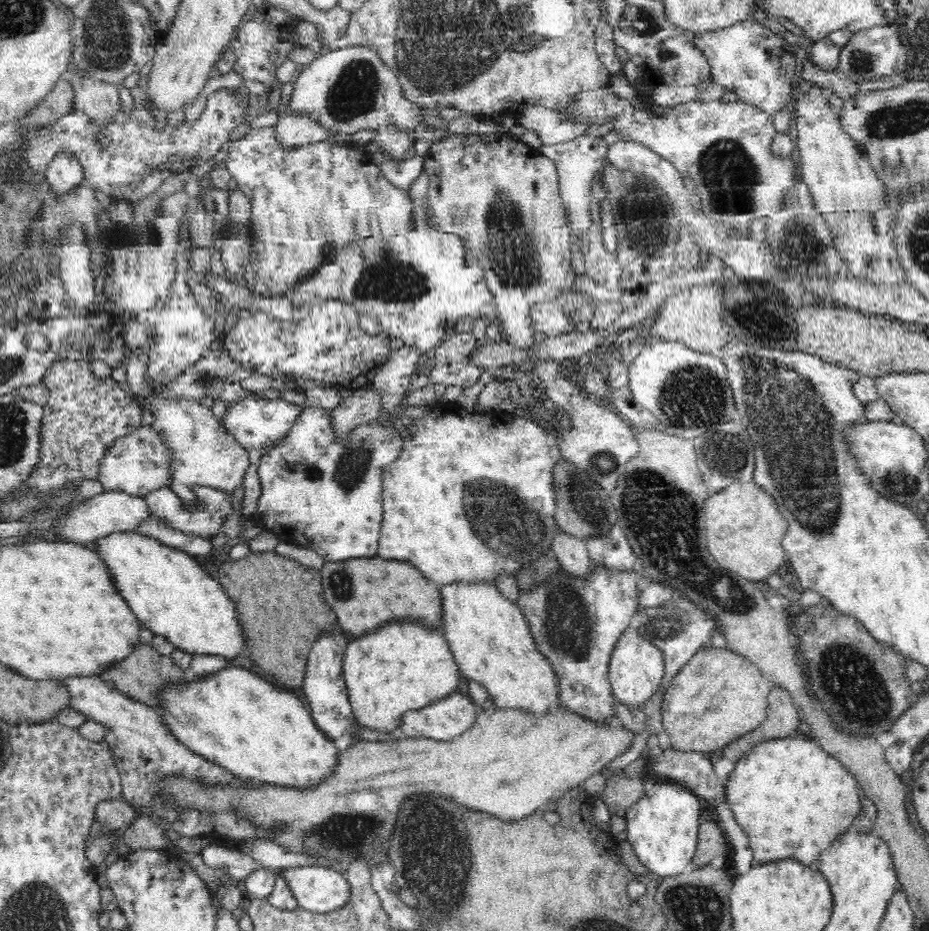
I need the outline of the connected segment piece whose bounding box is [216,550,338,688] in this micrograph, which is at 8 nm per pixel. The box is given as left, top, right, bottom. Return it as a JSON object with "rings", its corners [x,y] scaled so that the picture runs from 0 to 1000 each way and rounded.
{"rings":[[[291,591],[269,593],[265,599],[242,604],[237,608],[233,623],[243,633],[245,640],[256,652],[259,671],[267,693],[269,708],[276,713],[276,720],[288,722],[286,726],[299,726],[299,737],[323,739],[328,729],[328,715],[335,695],[349,679],[355,679],[363,672],[362,661],[352,650],[346,626],[346,614],[332,611],[326,606],[308,597],[301,597]]]}

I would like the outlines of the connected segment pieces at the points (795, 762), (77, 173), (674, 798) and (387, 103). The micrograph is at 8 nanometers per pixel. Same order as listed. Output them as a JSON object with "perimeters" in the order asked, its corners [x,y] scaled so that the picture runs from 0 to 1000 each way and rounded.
{"perimeters":[[[[849,788],[813,800],[792,818],[792,827],[786,831],[786,836],[779,837],[779,845],[779,859],[790,872],[801,896],[807,900],[805,910],[812,915],[814,926],[853,922],[872,930],[901,898],[915,890],[913,887],[924,876],[927,866],[928,852],[920,832],[900,813],[891,810],[878,795],[863,788],[856,793]]],[[[65,164],[52,178],[48,195],[54,199],[54,211],[68,214],[93,194],[86,173],[73,164]]],[[[719,839],[705,842],[702,855],[693,853],[676,869],[675,904],[704,942],[728,941],[743,933],[752,903],[753,872],[753,857],[742,845]]],[[[396,48],[375,49],[362,55],[350,55],[334,67],[333,71],[323,73],[320,85],[315,89],[311,117],[319,121],[327,121],[339,127],[363,147],[375,148],[379,144],[392,139],[403,140],[413,133],[426,133],[433,142],[443,144],[448,136],[455,136],[453,132],[453,116],[438,108],[435,104],[428,83],[422,74],[409,63],[407,55]]]]}

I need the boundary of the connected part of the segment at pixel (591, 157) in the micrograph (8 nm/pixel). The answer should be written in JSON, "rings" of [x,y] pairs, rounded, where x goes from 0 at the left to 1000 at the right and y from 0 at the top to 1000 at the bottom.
{"rings":[[[624,145],[611,153],[604,153],[601,155],[583,155],[579,159],[579,162],[589,168],[592,172],[595,172],[598,176],[598,182],[602,190],[602,203],[603,208],[607,218],[607,223],[610,230],[610,240],[612,246],[615,247],[615,253],[622,258],[622,263],[624,266],[624,256],[626,255],[626,249],[633,247],[633,245],[639,243],[637,237],[637,231],[635,231],[635,215],[637,214],[637,195],[645,193],[646,186],[654,176],[653,168],[657,159],[657,155],[650,153],[650,148],[644,146],[630,146]]]}

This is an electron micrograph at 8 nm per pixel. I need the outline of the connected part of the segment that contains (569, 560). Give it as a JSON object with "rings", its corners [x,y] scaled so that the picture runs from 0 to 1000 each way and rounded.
{"rings":[[[600,567],[593,592],[596,598],[604,606],[604,610],[616,619],[629,620],[634,614],[635,602],[631,580],[624,579]]]}

